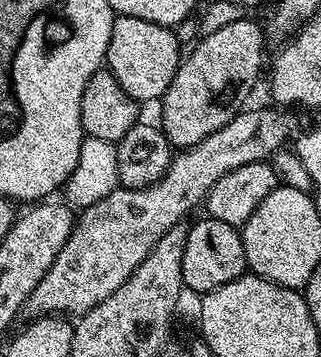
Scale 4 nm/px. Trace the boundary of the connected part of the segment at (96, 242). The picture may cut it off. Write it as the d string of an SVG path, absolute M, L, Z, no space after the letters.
M245 108L237 112L230 123L226 123L214 135L208 135L202 143L192 145L189 149L177 152L172 158L168 174L158 183L154 183L145 189L125 189L117 187L106 199L94 203L90 208L79 214L78 220L72 226L72 234L68 242L58 251L50 271L42 275L38 287L30 291L26 299L22 313L25 318L35 319L38 317L50 317L53 315L83 315L89 313L98 303L110 299L126 279L150 255L154 243L170 231L170 227L181 224L184 216L191 211L192 207L207 196L208 190L212 189L214 183L222 175L242 167L246 163L259 161L265 156L266 146L259 139L261 117L267 114L265 108L258 111L250 111Z

